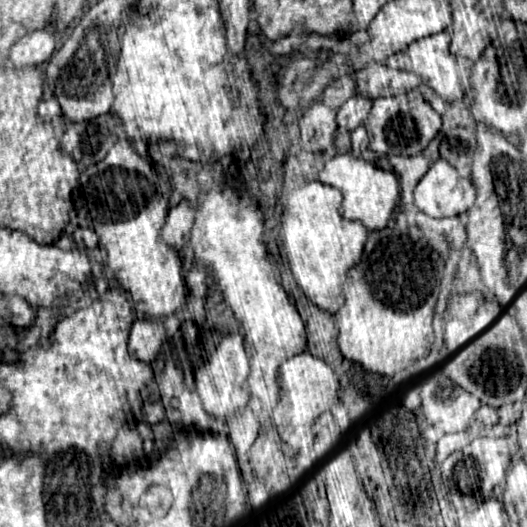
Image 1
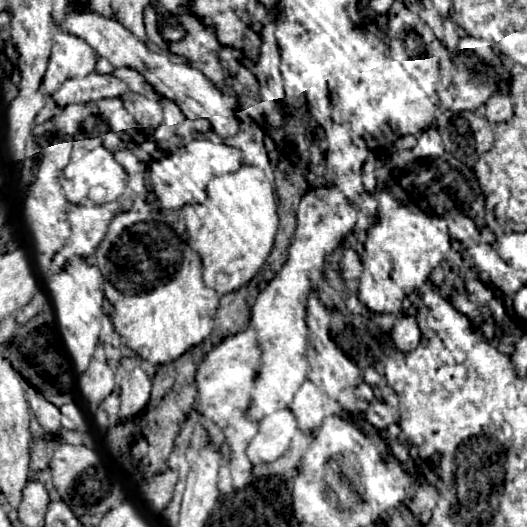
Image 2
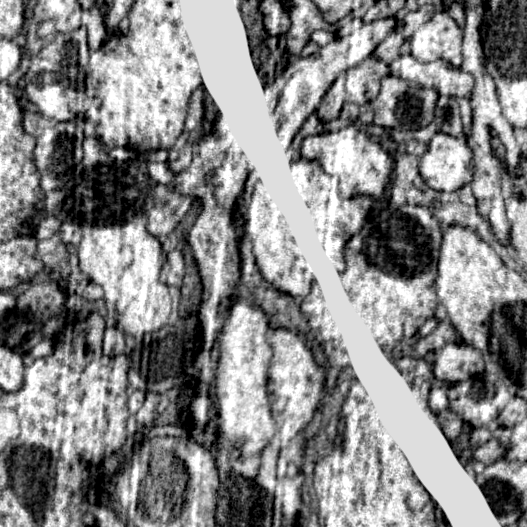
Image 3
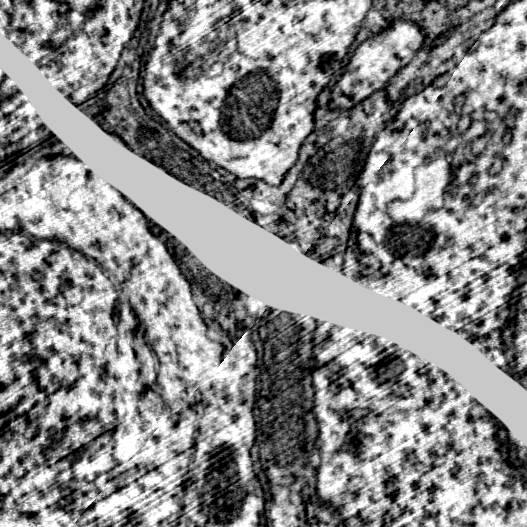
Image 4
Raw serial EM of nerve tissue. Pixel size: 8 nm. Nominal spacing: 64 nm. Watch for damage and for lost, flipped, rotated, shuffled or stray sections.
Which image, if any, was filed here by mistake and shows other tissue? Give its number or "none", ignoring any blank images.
4

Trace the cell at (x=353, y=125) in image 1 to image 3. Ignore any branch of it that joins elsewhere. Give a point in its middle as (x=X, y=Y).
(x=364, y=81)

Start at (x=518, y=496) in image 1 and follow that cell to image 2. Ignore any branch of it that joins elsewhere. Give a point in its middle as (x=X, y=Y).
(x=32, y=511)

